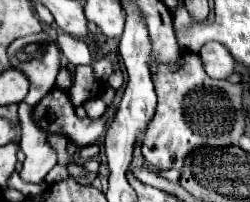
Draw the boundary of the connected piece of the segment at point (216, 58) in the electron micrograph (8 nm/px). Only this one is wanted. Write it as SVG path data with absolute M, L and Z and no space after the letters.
M206 43L200 49L200 57L204 63L204 69L210 77L216 79L228 79L234 73L234 57L230 55L230 51L222 45L222 43Z

